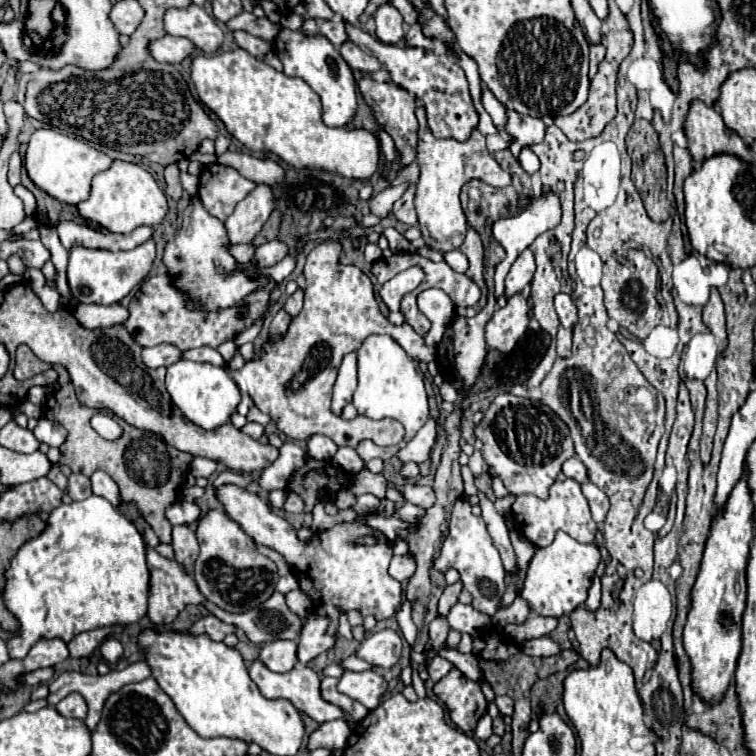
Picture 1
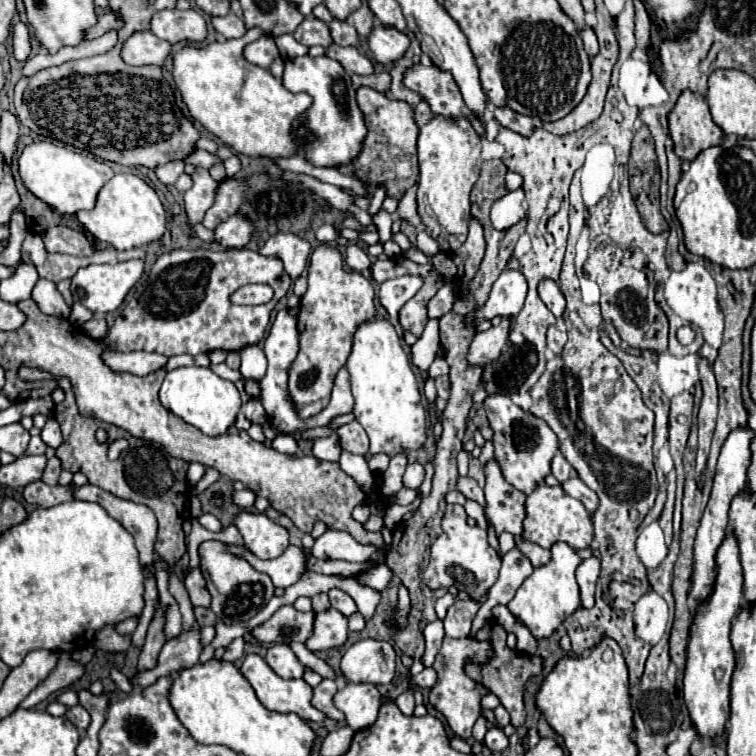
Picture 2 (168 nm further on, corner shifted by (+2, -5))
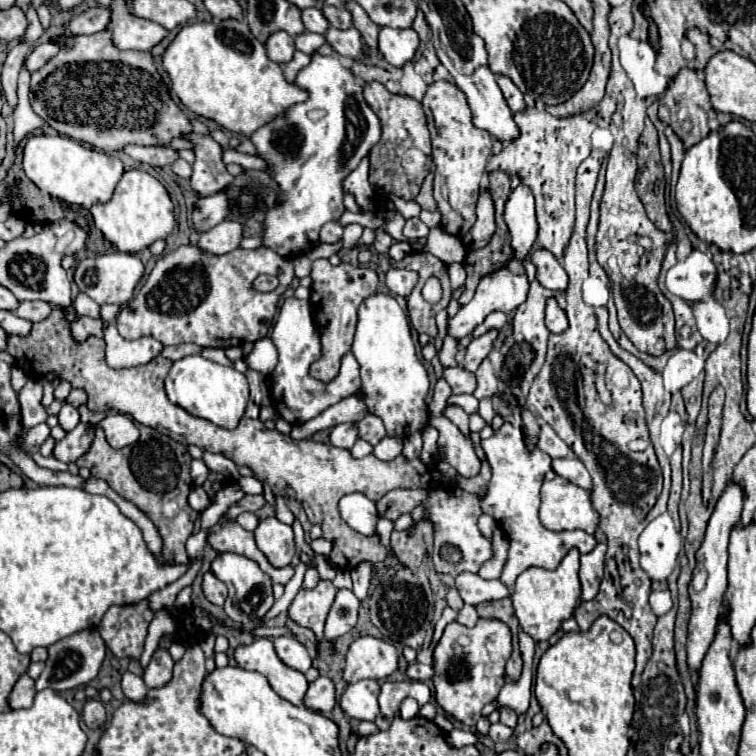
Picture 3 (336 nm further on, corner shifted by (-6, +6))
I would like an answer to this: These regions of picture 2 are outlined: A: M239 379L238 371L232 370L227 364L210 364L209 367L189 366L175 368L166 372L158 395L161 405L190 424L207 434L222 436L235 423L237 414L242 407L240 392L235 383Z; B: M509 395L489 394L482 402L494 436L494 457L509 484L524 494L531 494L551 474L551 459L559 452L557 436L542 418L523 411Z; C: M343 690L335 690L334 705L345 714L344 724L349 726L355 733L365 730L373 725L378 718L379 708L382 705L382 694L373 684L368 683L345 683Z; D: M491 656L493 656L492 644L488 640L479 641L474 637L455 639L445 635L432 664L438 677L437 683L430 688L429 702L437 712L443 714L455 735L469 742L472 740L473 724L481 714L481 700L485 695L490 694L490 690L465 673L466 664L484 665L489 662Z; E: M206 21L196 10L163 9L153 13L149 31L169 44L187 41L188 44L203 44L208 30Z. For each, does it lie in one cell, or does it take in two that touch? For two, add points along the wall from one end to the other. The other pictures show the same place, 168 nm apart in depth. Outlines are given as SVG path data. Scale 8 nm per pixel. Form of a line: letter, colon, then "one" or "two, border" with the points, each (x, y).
A: two, border (208, 367), (220, 377), (229, 379), (234, 383)
B: one
C: one
D: one
E: one

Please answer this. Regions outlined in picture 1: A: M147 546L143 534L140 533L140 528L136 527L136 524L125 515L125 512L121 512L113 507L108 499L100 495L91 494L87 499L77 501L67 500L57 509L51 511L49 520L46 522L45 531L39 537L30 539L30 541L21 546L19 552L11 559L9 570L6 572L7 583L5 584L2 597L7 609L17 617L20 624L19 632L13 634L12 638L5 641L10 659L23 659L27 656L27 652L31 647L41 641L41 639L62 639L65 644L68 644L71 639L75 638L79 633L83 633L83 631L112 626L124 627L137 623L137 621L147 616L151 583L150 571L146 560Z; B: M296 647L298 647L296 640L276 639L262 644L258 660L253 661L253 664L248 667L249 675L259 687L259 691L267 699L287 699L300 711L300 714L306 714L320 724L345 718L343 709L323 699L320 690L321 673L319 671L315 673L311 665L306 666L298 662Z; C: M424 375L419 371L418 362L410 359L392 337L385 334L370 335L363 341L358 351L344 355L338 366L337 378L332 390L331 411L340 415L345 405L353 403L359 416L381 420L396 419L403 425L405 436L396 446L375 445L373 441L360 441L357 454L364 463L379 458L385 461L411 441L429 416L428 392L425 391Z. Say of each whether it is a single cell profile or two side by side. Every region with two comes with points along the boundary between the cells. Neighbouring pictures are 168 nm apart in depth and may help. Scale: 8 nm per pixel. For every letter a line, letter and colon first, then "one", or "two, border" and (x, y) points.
A: one
B: two, border (257, 660), (260, 660), (269, 669), (277, 672), (285, 672), (298, 662)
C: two, border (356, 352), (357, 385), (352, 394), (352, 401)

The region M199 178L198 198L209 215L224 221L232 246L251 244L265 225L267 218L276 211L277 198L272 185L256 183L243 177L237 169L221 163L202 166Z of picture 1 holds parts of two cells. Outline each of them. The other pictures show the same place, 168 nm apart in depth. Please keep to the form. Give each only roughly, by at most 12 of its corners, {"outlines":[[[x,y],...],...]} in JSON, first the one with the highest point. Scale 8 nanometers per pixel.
{"outlines":[[[218,162],[202,166],[197,197],[226,221],[257,184]],[[272,185],[255,189],[224,221],[232,246],[251,244],[276,211]]]}

